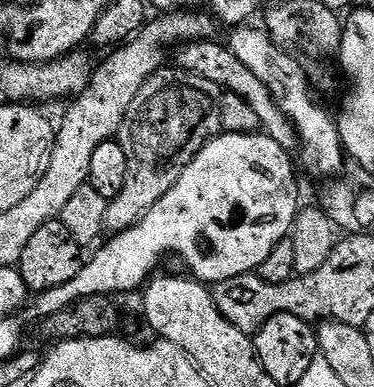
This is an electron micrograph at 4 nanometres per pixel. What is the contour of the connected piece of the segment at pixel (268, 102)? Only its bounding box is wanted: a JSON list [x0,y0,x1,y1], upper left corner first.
[177,38,300,150]

